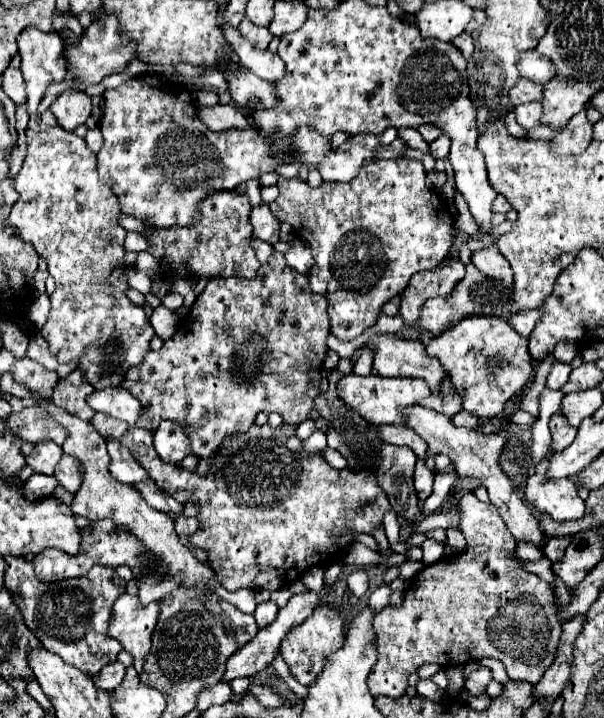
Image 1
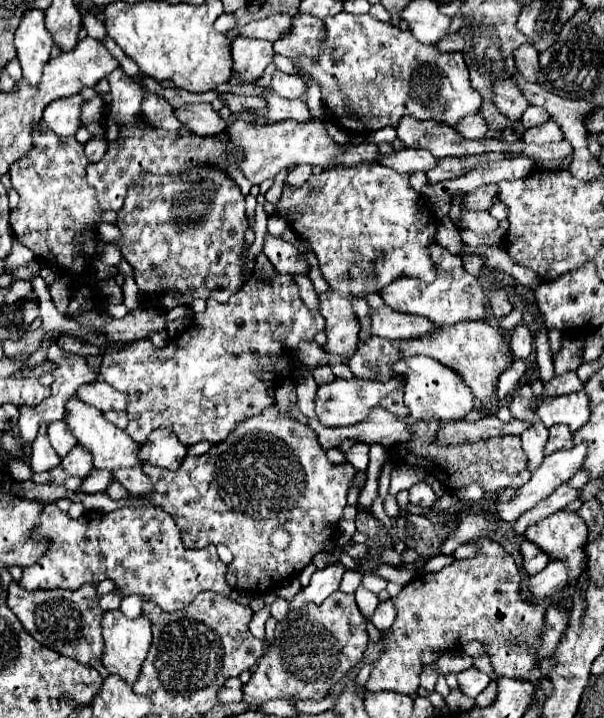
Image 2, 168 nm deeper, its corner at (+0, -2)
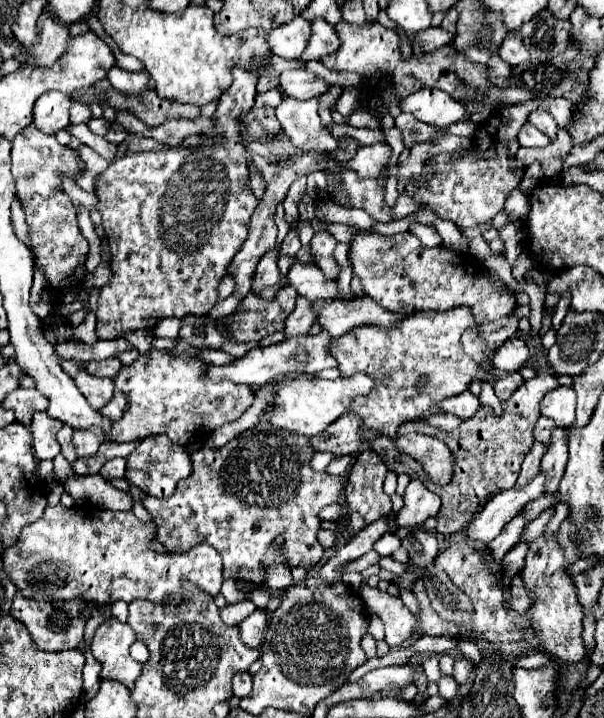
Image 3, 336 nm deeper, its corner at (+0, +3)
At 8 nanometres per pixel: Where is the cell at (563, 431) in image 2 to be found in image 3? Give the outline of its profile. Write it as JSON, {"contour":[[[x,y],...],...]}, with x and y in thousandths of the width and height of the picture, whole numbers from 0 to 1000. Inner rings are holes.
{"contour":[[[922,595],[922,597],[916,597],[912,620],[896,639],[896,656],[906,659],[902,689],[922,687],[925,670],[935,659],[935,645],[939,645],[939,609],[935,609],[935,597]]]}

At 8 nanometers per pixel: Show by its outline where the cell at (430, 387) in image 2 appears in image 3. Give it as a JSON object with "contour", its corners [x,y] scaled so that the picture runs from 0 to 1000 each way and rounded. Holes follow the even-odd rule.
{"contour":[[[767,545],[767,547],[760,547],[753,553],[743,553],[743,556],[733,556],[727,561],[727,567],[737,575],[750,575],[750,578],[757,578],[767,586],[780,584],[786,578],[786,572],[793,570],[793,564],[796,564],[793,556],[780,545]]]}

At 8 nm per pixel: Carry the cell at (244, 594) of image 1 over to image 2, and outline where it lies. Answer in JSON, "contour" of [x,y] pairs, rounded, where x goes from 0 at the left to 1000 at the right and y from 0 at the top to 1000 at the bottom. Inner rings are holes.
{"contour":[[[81,702],[71,708],[71,719],[61,724],[61,741],[75,752],[86,755],[84,763],[71,777],[51,791],[38,791],[38,805],[31,813],[45,822],[65,822],[65,819],[111,819],[127,822],[131,816],[151,811],[164,813],[167,808],[180,805],[194,813],[194,819],[204,825],[204,830],[214,827],[237,827],[243,836],[263,841],[270,850],[300,850],[316,836],[336,825],[349,822],[366,830],[382,830],[382,816],[373,811],[373,786],[363,780],[356,760],[343,760],[333,766],[313,766],[303,760],[296,738],[286,727],[286,721],[263,710],[233,710],[233,708],[197,708],[187,713],[141,713],[134,721],[114,721],[111,713],[101,712],[94,702]]]}

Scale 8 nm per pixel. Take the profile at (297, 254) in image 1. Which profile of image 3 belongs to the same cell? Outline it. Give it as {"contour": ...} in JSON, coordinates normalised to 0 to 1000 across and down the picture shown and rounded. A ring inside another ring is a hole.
{"contour":[[[492,414],[492,428],[472,447],[472,469],[505,467],[512,464],[512,455],[518,450],[522,450],[522,439],[515,433],[515,422],[505,414]]]}

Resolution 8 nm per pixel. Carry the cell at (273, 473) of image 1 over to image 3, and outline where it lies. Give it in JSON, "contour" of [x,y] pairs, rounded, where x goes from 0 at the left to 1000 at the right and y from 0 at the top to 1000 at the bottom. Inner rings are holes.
{"contour":[[[439,584],[366,625],[333,623],[316,634],[320,659],[296,670],[283,695],[250,689],[233,695],[260,731],[257,753],[286,770],[346,756],[369,779],[373,806],[419,809],[429,815],[439,804],[432,776],[442,770],[455,745],[469,745],[472,759],[465,770],[475,776],[478,790],[518,792],[538,770],[525,753],[525,714],[561,698],[575,659],[522,659],[512,645],[515,634],[518,625],[508,609],[452,597]]]}

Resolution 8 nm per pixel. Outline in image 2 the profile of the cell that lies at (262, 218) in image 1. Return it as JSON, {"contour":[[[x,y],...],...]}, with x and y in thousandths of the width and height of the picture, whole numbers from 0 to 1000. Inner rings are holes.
{"contour":[[[442,326],[435,337],[435,354],[449,362],[455,376],[469,382],[508,382],[512,379],[508,376],[512,368],[495,357],[492,345],[469,331],[455,331]]]}

